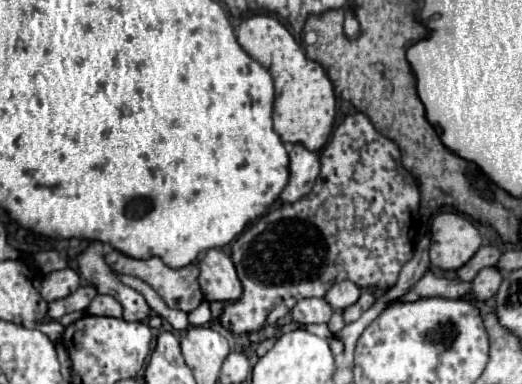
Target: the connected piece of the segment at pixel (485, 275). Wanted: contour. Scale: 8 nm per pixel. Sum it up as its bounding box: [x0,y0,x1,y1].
[471,268,503,300]

